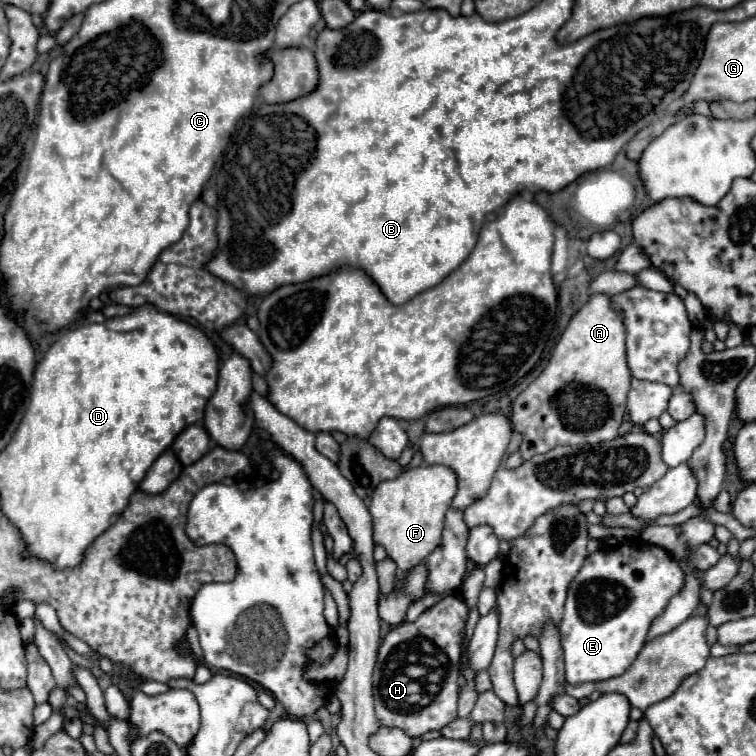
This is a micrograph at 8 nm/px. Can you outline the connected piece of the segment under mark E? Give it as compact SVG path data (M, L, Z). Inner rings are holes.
M629 540L617 548L589 554L569 586L565 614L559 624L567 684L577 686L621 676L645 646L651 622L665 610L669 598L681 586L683 572L679 564L669 552L653 544Z

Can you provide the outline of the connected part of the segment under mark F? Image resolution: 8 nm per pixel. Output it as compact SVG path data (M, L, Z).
M447 466L409 468L397 480L385 480L373 492L369 512L373 516L373 540L387 550L399 570L407 572L421 564L441 542L445 512L457 492L457 478Z

